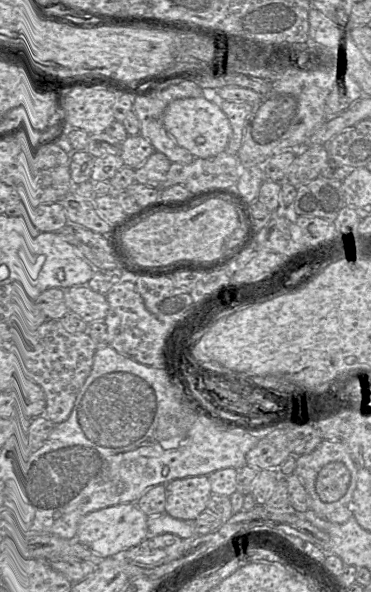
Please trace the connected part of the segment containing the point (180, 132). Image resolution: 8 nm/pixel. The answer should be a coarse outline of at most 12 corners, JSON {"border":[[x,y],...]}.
{"border":[[204,96],[172,101],[163,125],[195,158],[224,152],[226,114]]}

